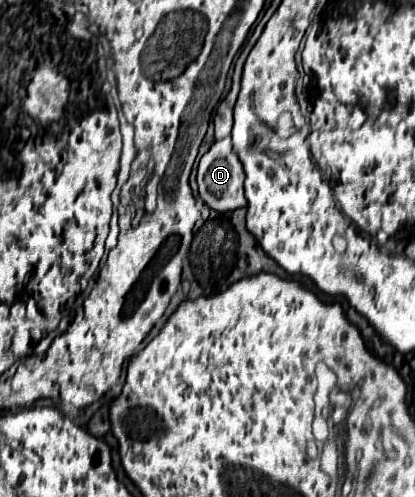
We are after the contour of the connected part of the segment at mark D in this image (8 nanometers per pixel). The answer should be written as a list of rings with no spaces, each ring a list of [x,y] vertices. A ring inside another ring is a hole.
[[[226,137],[222,141],[214,141],[214,145],[202,155],[198,165],[198,189],[204,203],[216,211],[234,211],[238,207],[246,207],[244,197],[244,171],[238,161],[238,155],[232,149],[232,139]]]

